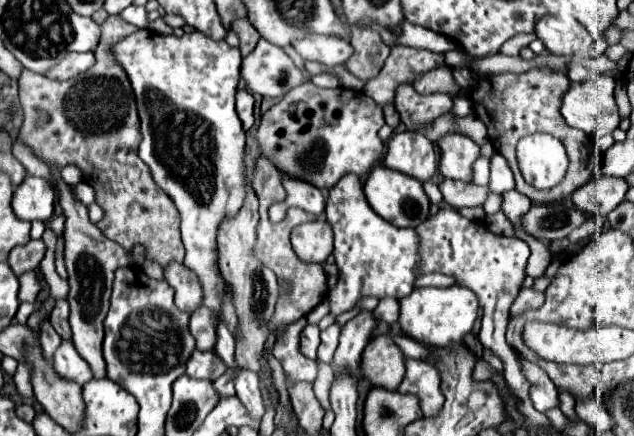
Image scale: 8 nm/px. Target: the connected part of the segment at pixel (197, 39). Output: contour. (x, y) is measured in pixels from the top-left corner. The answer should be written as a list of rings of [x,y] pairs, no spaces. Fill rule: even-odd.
[[[137,30],[135,34],[123,38],[119,44],[113,46],[113,54],[117,62],[125,68],[127,76],[131,78],[131,86],[137,98],[137,110],[141,118],[141,144],[139,144],[139,158],[149,166],[155,184],[169,194],[175,202],[179,216],[181,216],[181,236],[185,244],[185,266],[191,268],[203,288],[203,306],[209,308],[215,316],[217,328],[217,344],[215,354],[225,362],[229,370],[235,370],[235,390],[237,398],[245,404],[253,418],[265,414],[261,392],[259,392],[259,378],[251,370],[239,370],[235,364],[235,338],[227,328],[227,320],[223,316],[223,294],[225,294],[225,280],[217,268],[219,250],[217,250],[217,234],[223,220],[233,218],[247,196],[245,190],[245,132],[241,128],[241,120],[235,110],[235,94],[239,88],[239,66],[241,66],[241,52],[239,48],[229,46],[225,40],[213,40],[201,32],[183,34],[177,38],[175,34],[163,36],[149,30]]]

